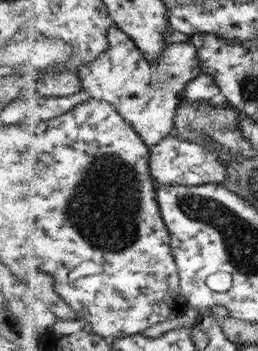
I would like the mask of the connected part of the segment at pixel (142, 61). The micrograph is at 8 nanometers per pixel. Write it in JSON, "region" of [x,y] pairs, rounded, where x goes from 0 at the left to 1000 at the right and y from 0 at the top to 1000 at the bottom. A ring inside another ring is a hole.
{"region":[[[461,71],[426,85],[430,131],[380,174],[310,202],[322,254],[357,279],[419,288],[535,370],[550,396],[601,416],[678,373],[686,316],[740,231],[795,208],[767,131],[740,114],[663,123],[616,174],[578,174],[562,151]]]}

